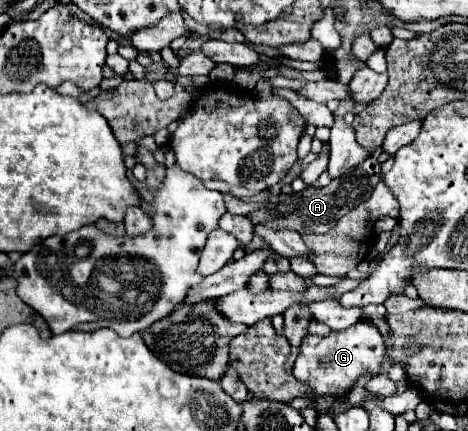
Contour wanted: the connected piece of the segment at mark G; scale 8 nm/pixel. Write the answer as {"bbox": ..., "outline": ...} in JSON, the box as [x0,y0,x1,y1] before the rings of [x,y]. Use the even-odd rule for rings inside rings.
{"bbox":[292,321,386,397],"outline":[[[360,321],[344,331],[332,331],[326,337],[304,337],[292,371],[296,379],[310,383],[310,387],[320,395],[346,397],[358,375],[366,371],[376,375],[380,371],[384,349],[386,347],[380,331],[374,325]]]}

